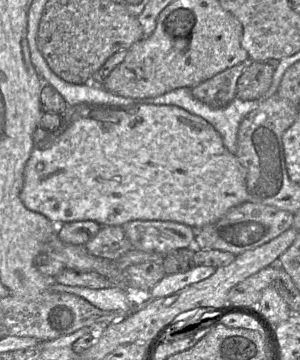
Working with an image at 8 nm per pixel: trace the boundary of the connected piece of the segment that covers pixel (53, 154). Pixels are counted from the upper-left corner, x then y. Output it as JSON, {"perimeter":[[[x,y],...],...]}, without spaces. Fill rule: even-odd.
{"perimeter":[[[79,104],[68,107],[62,115],[63,124],[55,132],[49,133],[39,143],[34,144],[24,169],[24,183],[20,192],[20,199],[28,210],[45,216],[56,225],[73,221],[95,221],[100,226],[122,226],[133,220],[154,220],[178,222],[195,230],[216,222],[231,208],[248,201],[244,168],[236,155],[225,148],[220,134],[203,118],[175,105],[137,104],[109,108],[98,108],[96,105]]]}

